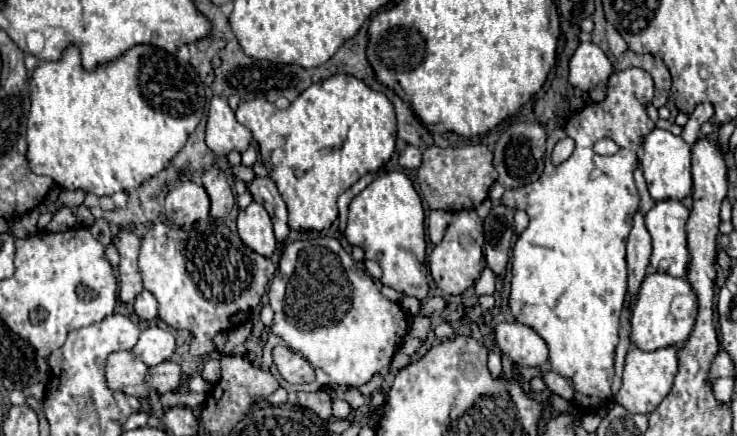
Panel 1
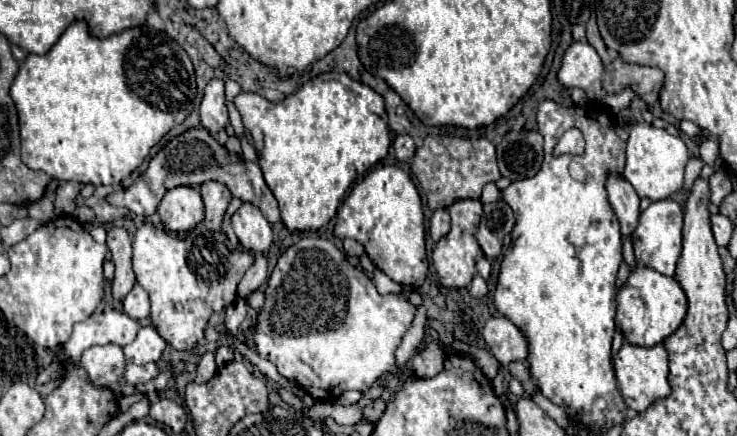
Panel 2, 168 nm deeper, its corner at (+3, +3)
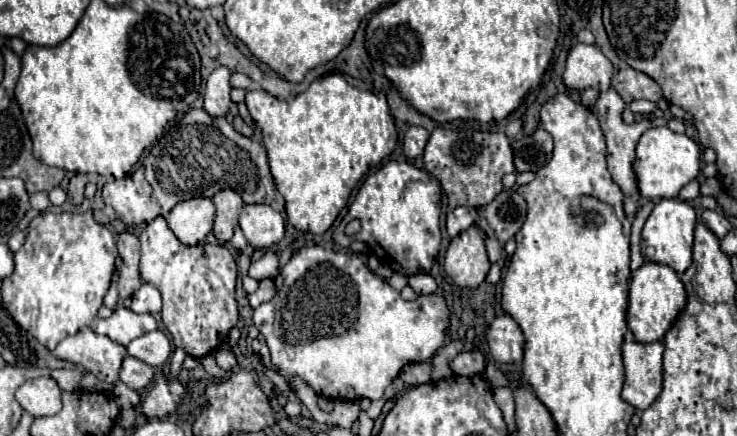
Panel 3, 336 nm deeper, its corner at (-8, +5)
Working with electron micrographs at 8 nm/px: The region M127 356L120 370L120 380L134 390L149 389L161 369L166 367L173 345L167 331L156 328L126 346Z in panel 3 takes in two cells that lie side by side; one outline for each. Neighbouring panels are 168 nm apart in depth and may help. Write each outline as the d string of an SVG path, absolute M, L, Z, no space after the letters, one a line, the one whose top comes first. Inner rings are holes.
M156 328L154 331L130 341L126 349L127 356L136 357L160 370L160 365L166 367L174 347L167 331Z
M126 356L120 370L120 380L130 389L149 389L158 374L159 369L153 365L148 365L136 357Z

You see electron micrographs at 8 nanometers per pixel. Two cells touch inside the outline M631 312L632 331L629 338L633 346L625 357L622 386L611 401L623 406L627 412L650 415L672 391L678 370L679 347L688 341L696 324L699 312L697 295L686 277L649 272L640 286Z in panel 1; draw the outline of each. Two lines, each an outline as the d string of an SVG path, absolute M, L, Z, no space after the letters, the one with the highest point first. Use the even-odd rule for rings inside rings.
M649 272L640 286L631 312L630 341L640 350L654 352L668 346L683 346L696 324L699 307L696 292L686 277L678 278L664 272Z
M632 346L625 357L622 386L611 401L618 406L623 406L627 412L650 415L662 400L672 391L672 385L678 370L679 347L668 346L654 352L646 352Z

